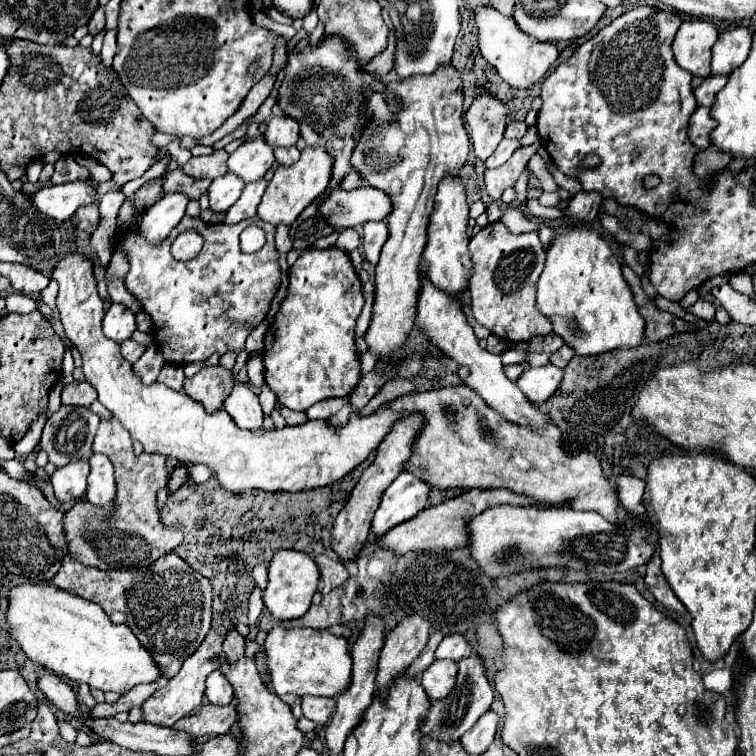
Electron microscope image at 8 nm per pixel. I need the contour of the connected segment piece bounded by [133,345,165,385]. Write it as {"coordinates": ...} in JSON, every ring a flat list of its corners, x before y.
{"coordinates":[[151,345,151,347,147,349,147,353,141,355,141,359,137,361,137,365,133,365,133,369,135,369,135,373,141,377,141,381,143,381,145,385,149,385,149,383,153,383,153,381,157,379,163,363,165,363,165,359,163,359,163,355,161,355,159,345]]}

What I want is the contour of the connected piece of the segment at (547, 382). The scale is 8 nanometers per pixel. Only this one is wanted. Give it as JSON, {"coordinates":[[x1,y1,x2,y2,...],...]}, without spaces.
{"coordinates":[[555,365,529,367,517,379,517,387,531,403,543,403,553,395,557,385,561,383,561,377,563,377,563,371,557,369]]}

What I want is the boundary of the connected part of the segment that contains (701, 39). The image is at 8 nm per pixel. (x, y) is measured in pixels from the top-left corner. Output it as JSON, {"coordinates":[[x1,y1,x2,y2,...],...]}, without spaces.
{"coordinates":[[695,19,683,21,675,41,673,41,673,57,679,67,697,77,711,75,711,47,717,41,719,33,713,23]]}

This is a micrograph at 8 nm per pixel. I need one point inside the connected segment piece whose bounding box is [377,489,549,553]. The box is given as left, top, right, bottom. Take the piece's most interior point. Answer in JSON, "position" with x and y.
{"position":[444,526]}

